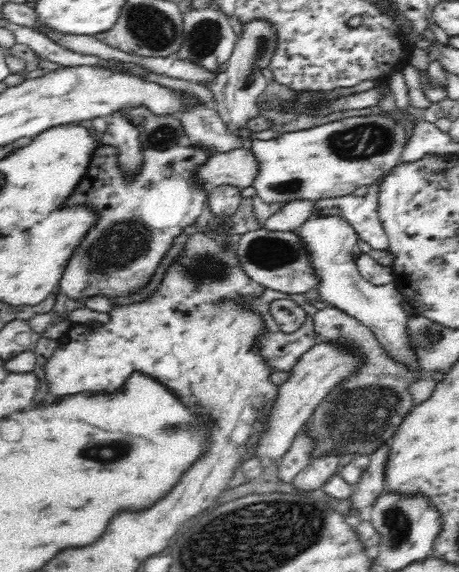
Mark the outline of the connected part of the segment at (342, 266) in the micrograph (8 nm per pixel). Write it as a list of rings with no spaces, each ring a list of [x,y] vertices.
[[[314,212],[299,228],[295,229],[295,232],[310,255],[314,274],[320,276],[317,277],[320,280],[319,301],[340,309],[368,327],[390,358],[402,362],[402,365],[415,372],[419,367],[417,367],[414,348],[411,347],[406,334],[406,325],[411,317],[402,308],[403,296],[398,292],[394,281],[384,288],[373,285],[360,276],[355,262],[359,235],[350,222],[344,220],[342,216],[320,216]]]

